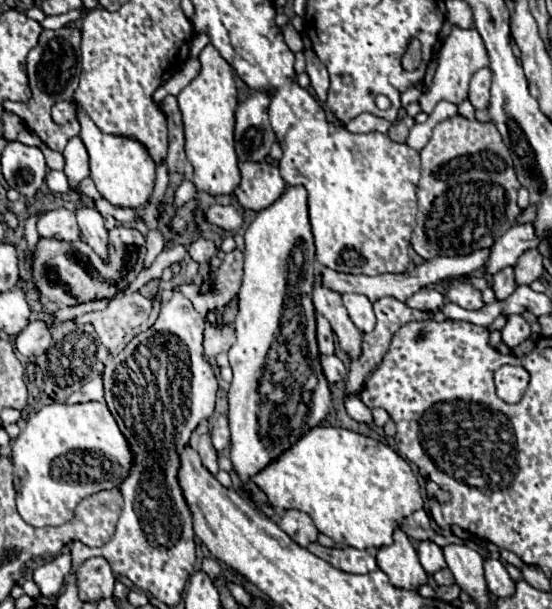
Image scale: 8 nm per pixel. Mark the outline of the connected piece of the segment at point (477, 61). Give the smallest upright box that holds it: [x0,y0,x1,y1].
[420,25,488,115]

